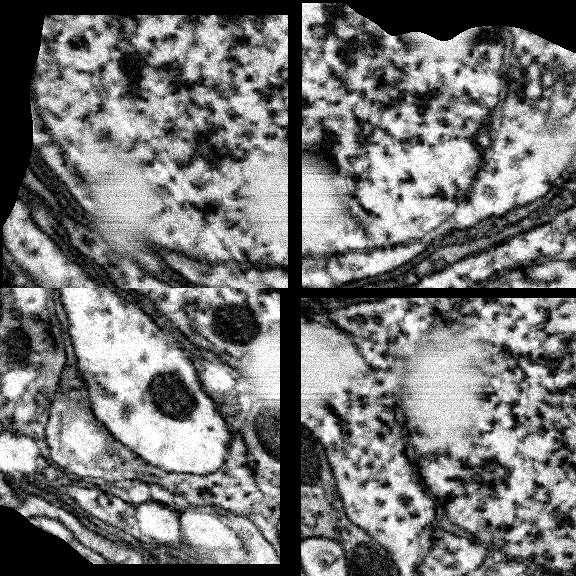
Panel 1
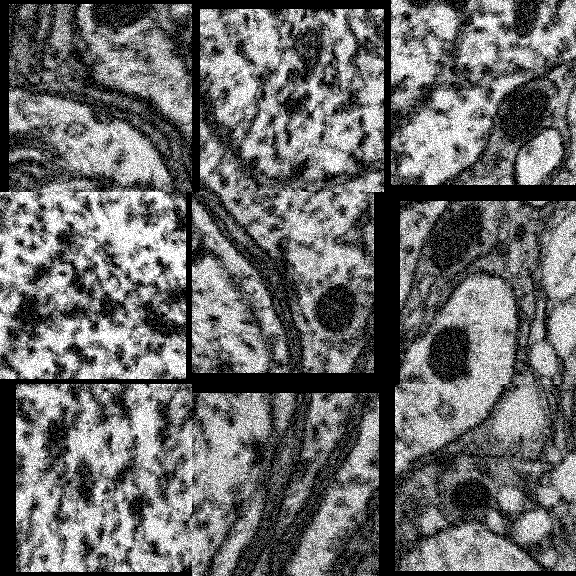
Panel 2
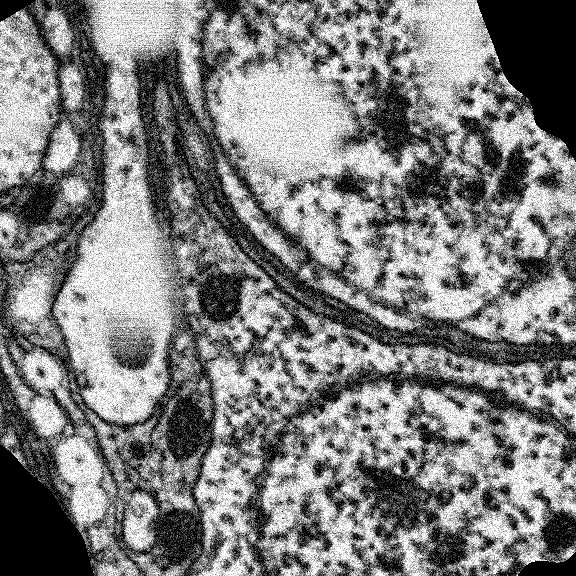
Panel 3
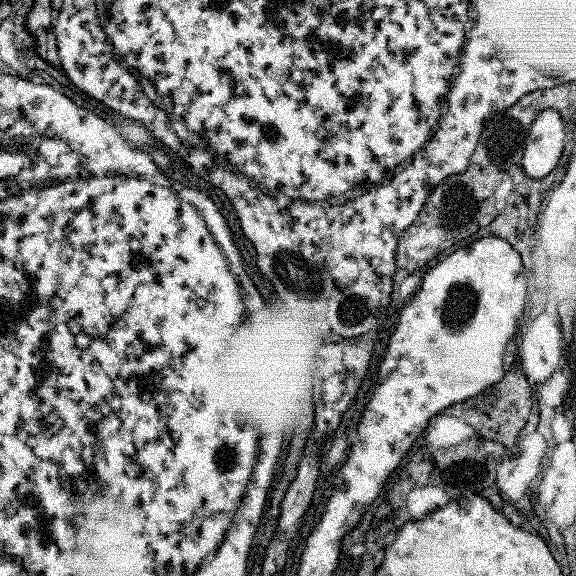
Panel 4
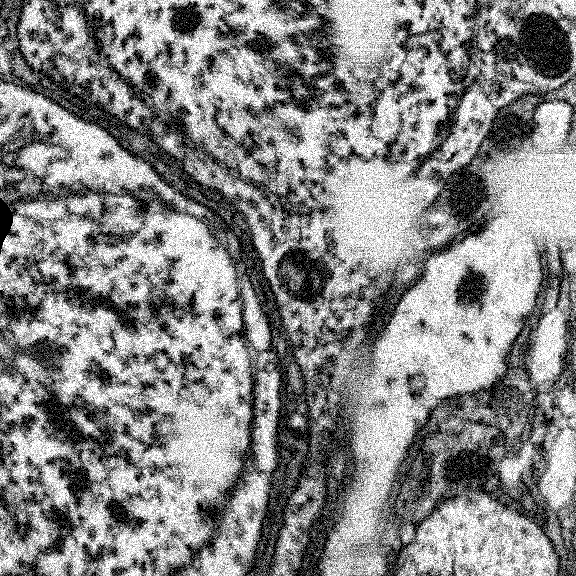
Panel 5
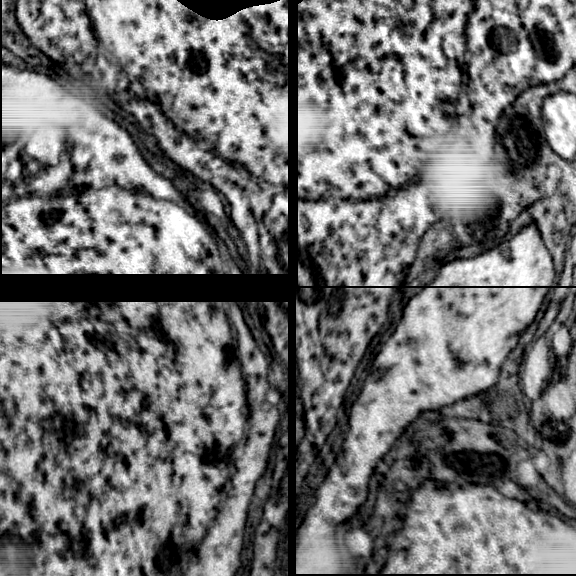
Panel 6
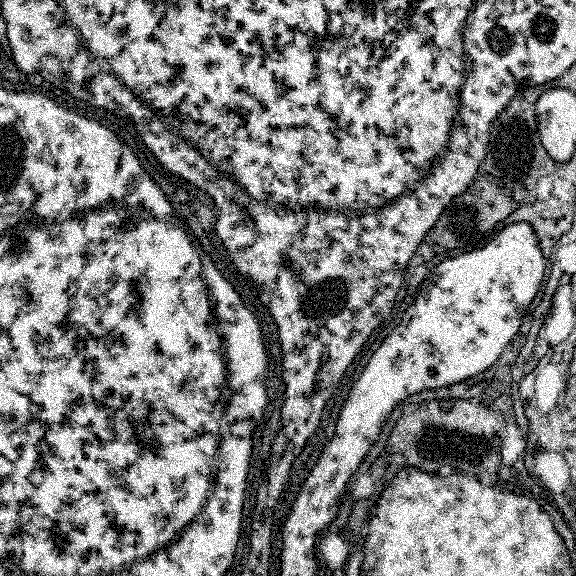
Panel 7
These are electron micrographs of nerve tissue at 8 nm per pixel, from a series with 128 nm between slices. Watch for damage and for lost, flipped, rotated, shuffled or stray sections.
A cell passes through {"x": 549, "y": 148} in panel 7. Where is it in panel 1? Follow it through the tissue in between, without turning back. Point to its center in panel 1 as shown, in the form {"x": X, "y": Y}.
{"x": 322, "y": 561}

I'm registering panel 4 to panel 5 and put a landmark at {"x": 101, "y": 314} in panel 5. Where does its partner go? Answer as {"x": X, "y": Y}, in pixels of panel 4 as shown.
{"x": 103, "y": 309}

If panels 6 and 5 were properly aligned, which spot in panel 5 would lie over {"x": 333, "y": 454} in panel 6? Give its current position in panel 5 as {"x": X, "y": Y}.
{"x": 341, "y": 461}

